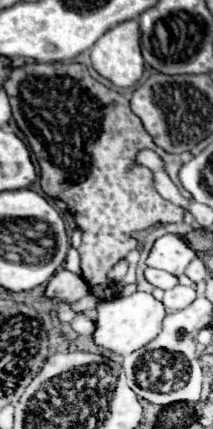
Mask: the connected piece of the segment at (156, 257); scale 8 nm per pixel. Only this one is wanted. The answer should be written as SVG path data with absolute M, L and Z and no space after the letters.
M166 234L156 238L156 242L150 248L150 254L146 258L148 268L166 270L174 276L182 276L190 260L194 260L194 250L184 242L184 238L176 234Z

